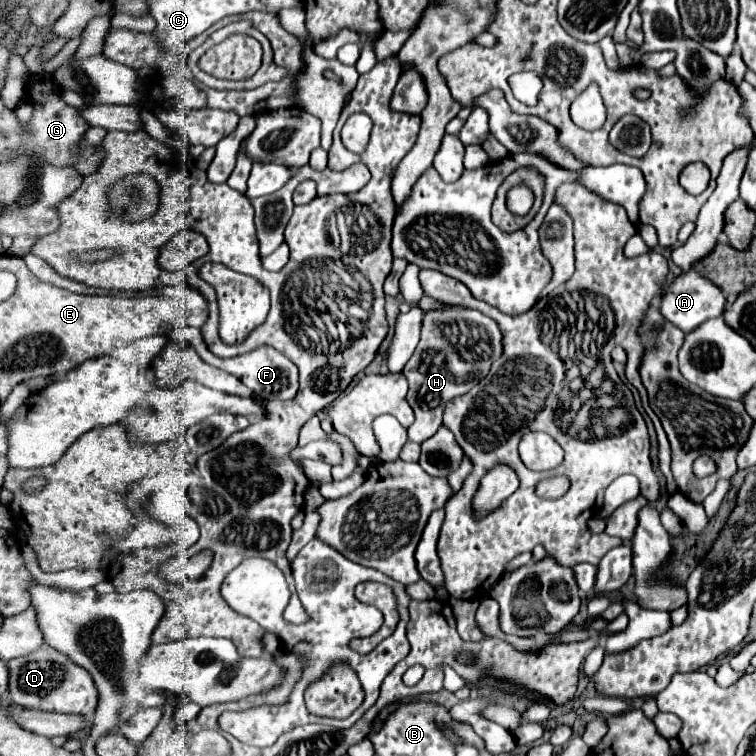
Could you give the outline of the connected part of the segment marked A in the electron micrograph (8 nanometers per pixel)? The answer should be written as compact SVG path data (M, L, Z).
M690 269L690 271L684 271L680 277L676 277L666 287L666 291L660 299L660 313L668 321L672 321L680 331L686 333L710 317L720 317L724 311L724 305L726 305L726 299L722 295L722 291L718 291L718 287L714 287L714 283L710 283L710 279L698 275L694 269Z

